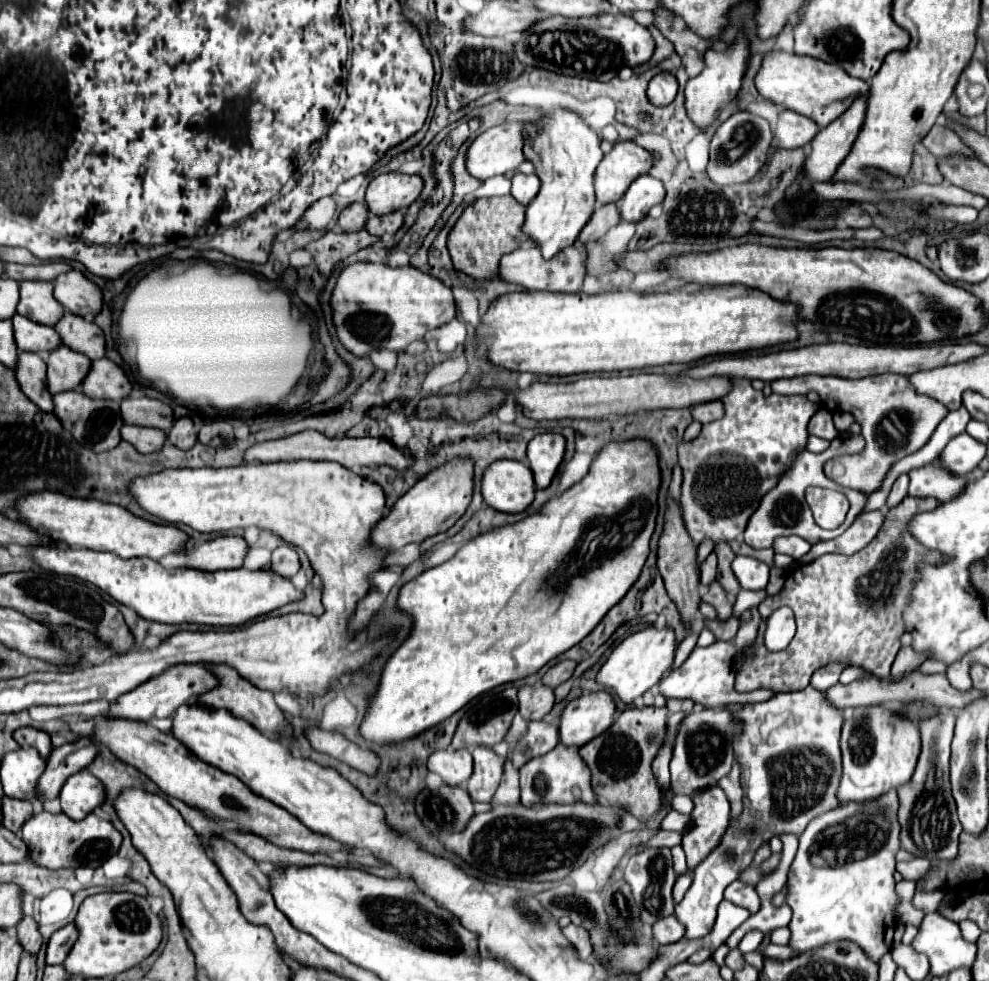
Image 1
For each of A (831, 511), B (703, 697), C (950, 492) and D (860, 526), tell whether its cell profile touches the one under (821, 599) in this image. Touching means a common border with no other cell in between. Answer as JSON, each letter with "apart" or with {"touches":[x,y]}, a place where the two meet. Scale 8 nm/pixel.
{"A":"apart","B":{"touches":[747,691]},"C":{"touches":[926,496]},"D":{"touches":[853,552]}}

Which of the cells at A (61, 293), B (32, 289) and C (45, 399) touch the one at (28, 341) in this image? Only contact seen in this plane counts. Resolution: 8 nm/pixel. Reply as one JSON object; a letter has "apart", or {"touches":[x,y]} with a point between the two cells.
{"A":"apart","B":{"touches":[34,320]},"C":{"touches":[33,352]}}

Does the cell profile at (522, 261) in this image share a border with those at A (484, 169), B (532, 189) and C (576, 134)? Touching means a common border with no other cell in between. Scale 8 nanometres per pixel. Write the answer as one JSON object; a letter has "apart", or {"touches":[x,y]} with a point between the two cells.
{"A":"apart","B":"apart","C":{"touches":[554,255]}}

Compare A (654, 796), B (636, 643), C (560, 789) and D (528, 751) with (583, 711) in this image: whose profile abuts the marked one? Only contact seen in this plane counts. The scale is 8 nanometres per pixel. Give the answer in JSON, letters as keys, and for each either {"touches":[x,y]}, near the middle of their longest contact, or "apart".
{"A":{"touches":[598,735]},"B":{"touches":[608,690]},"C":{"touches":[569,745]},"D":{"touches":[558,734]}}

